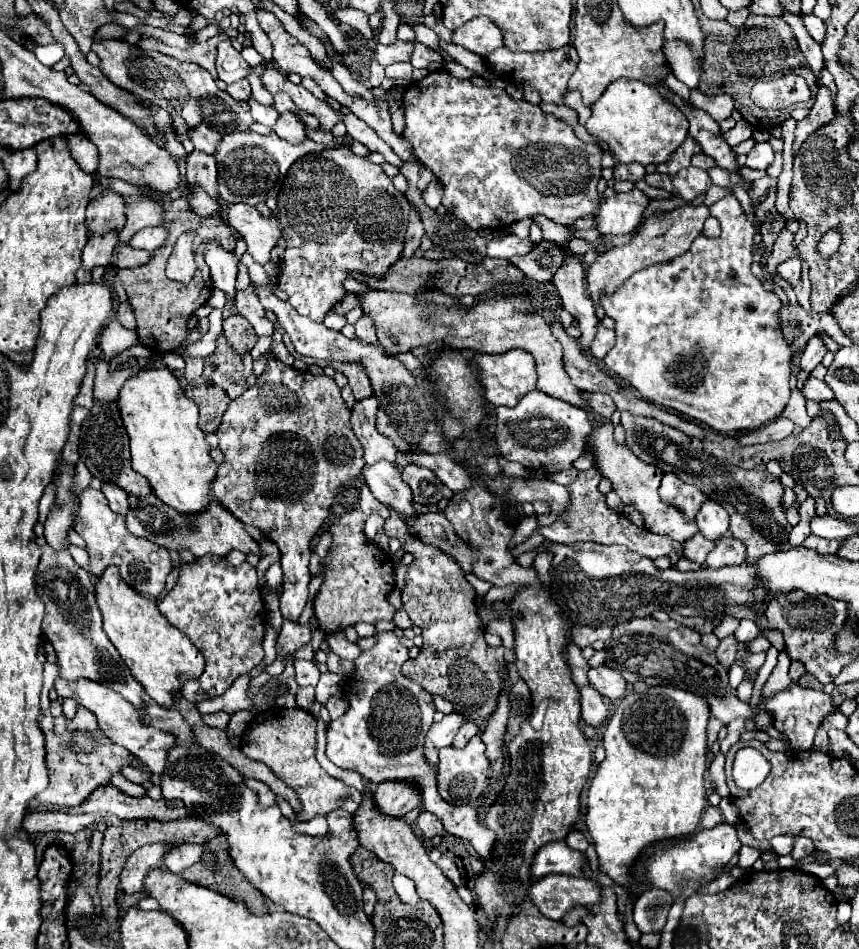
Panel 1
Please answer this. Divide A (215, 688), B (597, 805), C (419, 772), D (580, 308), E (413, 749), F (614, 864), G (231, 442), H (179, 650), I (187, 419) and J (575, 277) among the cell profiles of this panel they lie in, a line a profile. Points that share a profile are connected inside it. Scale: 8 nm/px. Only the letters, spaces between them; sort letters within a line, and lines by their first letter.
A
B F
C E
D J
G
H
I

